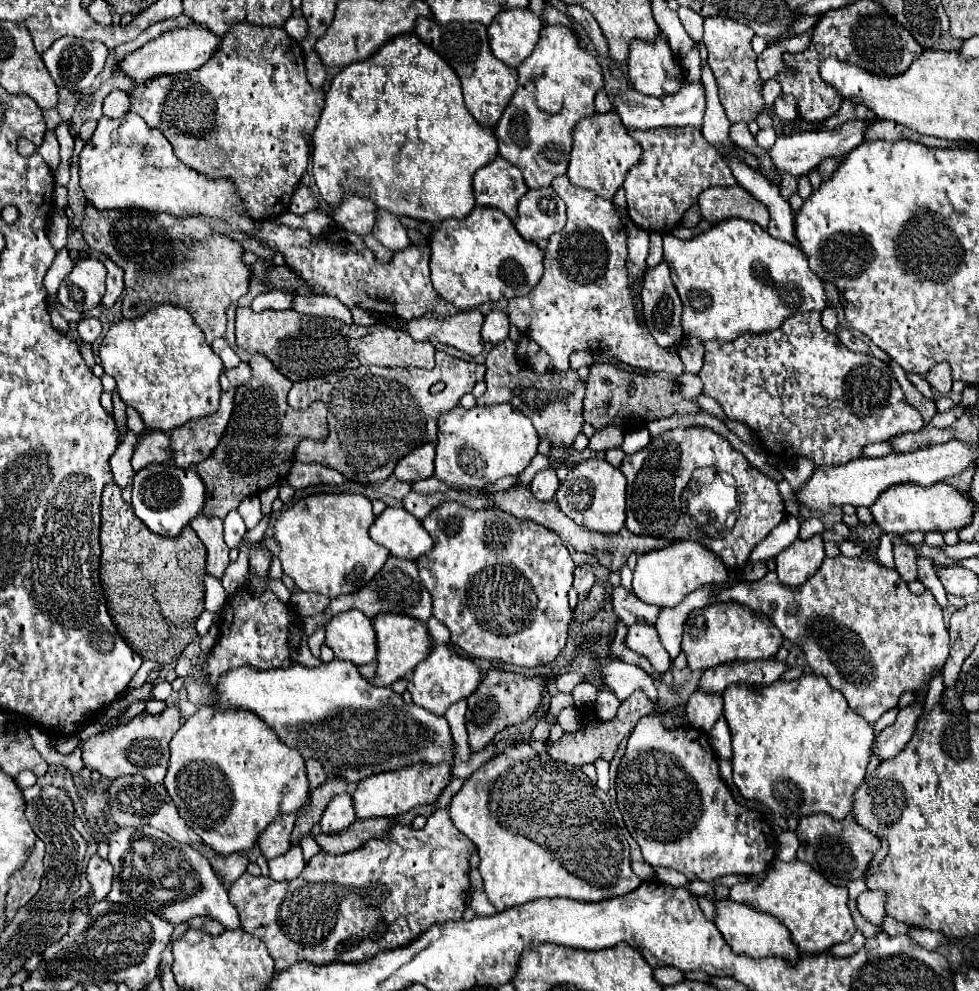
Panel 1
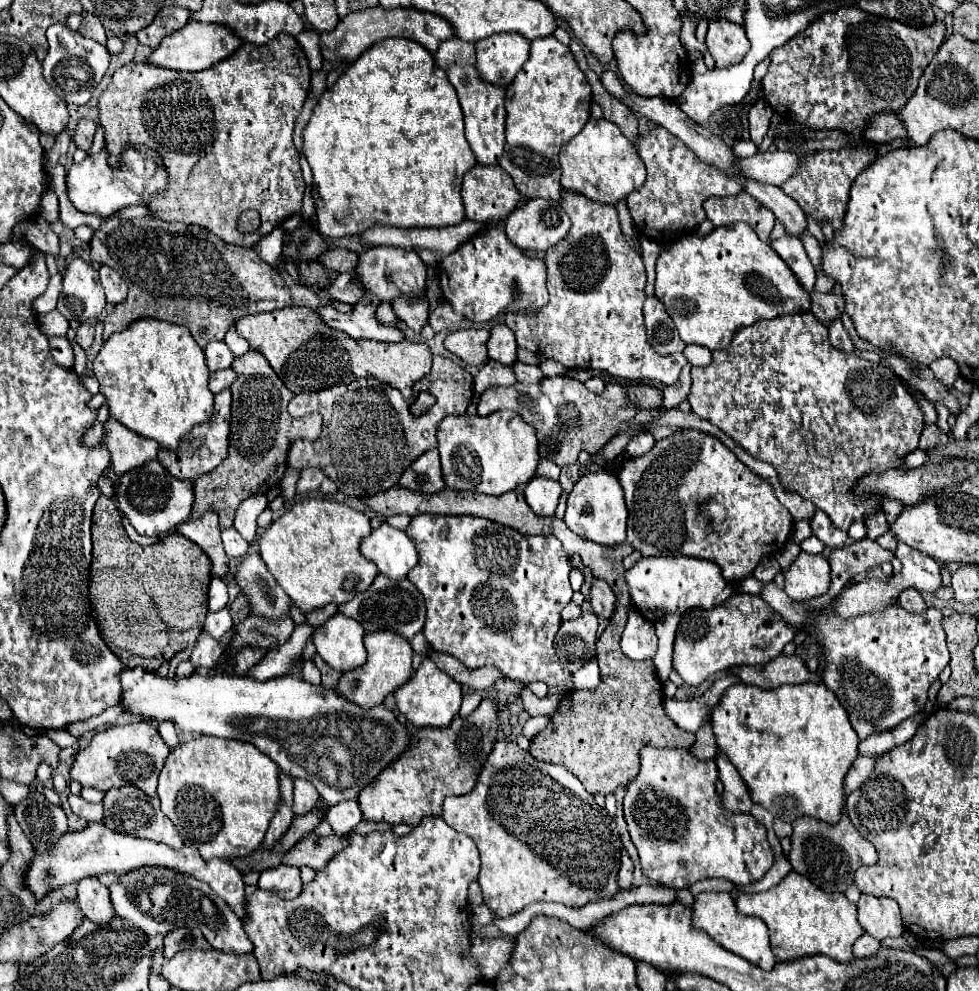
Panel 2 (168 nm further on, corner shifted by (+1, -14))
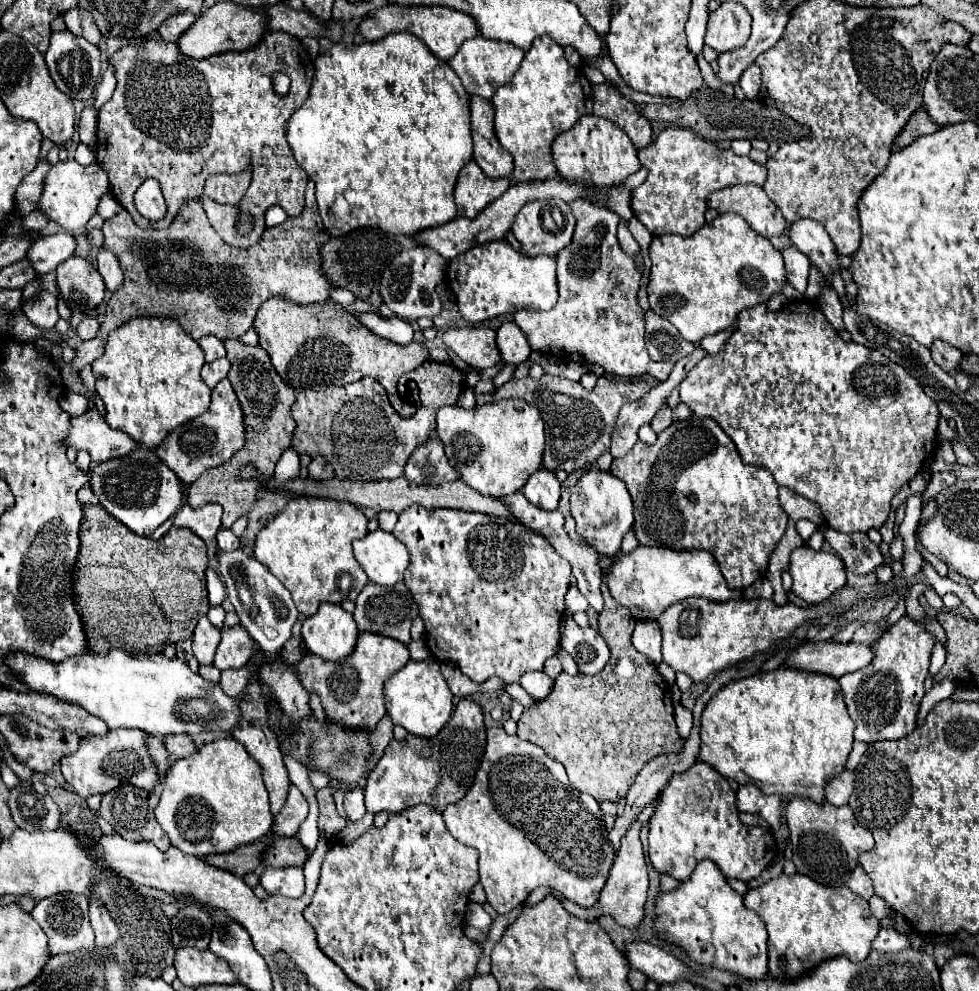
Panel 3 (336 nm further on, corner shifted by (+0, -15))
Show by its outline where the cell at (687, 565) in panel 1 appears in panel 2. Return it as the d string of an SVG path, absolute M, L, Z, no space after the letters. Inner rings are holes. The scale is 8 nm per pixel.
M641 557L625 573L631 601L645 615L645 619L655 621L667 613L685 613L693 607L713 609L733 595L733 585L729 585L719 567L713 561L697 557Z

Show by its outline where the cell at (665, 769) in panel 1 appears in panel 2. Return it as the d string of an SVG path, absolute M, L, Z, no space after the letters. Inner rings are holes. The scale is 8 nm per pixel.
M641 749L641 769L627 785L623 799L623 813L629 825L631 841L637 847L643 875L651 881L675 889L691 887L703 879L727 879L735 885L749 885L759 881L773 865L773 853L769 851L765 827L747 813L731 813L723 807L721 797L715 791L715 761L699 761L689 749Z

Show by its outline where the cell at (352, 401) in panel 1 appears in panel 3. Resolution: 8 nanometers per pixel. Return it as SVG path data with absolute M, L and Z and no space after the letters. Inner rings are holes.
M426 360L416 368L420 408L414 416L402 418L390 404L386 390L374 378L356 384L330 386L318 392L298 392L292 406L296 420L294 448L298 454L322 454L334 466L338 478L354 480L392 480L402 476L410 454L428 440L436 426L436 412L442 406L454 406L458 394L466 388L464 374L452 364Z

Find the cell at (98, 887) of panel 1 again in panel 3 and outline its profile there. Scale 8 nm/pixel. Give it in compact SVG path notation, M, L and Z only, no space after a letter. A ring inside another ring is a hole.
M90 900L90 924L94 928L98 948L114 946L114 942L120 938L118 926L114 924L114 920L110 920L106 908L102 908L98 900Z

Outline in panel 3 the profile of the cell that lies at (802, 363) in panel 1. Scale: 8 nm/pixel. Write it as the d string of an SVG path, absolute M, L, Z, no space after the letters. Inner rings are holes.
M798 300L798 302L788 302L782 310L768 310L764 304L758 304L754 308L746 308L738 314L738 328L734 330L732 338L726 342L726 346L718 354L708 354L704 360L700 360L688 376L680 384L680 400L698 416L708 416L714 418L720 428L734 440L742 460L752 466L762 466L770 470L774 476L776 484L782 488L788 488L812 502L816 502L822 510L822 516L826 524L838 532L868 532L870 528L880 528L890 514L890 500L892 496L906 484L910 482L926 464L926 448L928 454L932 456L936 450L938 442L938 420L940 412L936 402L926 396L922 384L910 376L900 364L894 364L888 360L884 354L874 352L862 344L856 342L844 342L836 332L834 326L822 316L822 310L816 308L814 302L808 300Z

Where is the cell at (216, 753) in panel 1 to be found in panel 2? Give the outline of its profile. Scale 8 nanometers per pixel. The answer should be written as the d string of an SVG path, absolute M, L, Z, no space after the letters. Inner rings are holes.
M199 735L191 741L179 743L169 753L163 771L159 775L157 795L161 799L161 811L173 821L183 843L195 845L201 857L209 861L209 859L245 857L263 843L269 821L273 819L281 803L279 785L281 779L279 779L277 763L273 763L265 753L261 753L251 743Z

